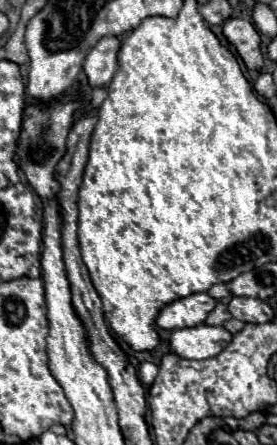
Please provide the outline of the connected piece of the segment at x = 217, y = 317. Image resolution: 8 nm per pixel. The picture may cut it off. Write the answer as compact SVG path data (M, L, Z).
M217 303L217 307L215 307L215 311L213 313L209 313L209 317L207 317L207 325L223 325L225 321L229 321L233 315L229 315L229 307L227 307L227 303Z

